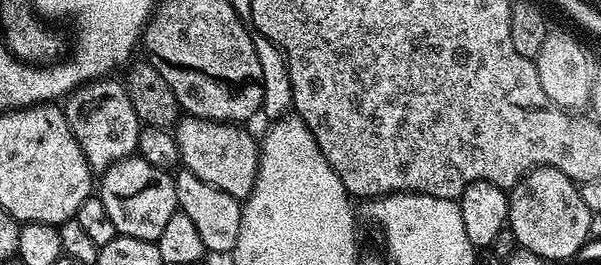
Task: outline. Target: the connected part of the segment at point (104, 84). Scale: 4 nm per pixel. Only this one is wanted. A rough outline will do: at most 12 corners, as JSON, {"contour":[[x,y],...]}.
{"contour":[[109,76],[63,102],[89,169],[136,155],[143,129]]}

